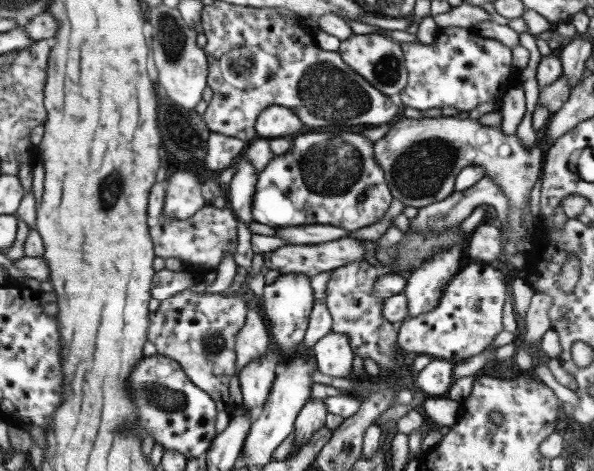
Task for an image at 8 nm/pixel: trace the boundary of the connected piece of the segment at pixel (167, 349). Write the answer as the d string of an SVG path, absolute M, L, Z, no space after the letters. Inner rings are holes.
M188 288L162 300L159 308L149 314L148 340L153 342L159 354L180 364L189 380L215 400L218 411L229 409L229 382L236 375L236 334L245 326L247 311L245 301L239 297L205 291L197 293Z

